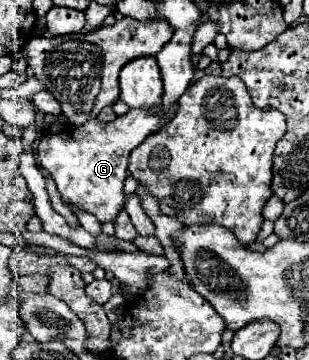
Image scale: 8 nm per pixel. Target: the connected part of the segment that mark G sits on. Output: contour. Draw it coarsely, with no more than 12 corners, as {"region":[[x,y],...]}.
{"region":[[161,113],[43,131],[61,201],[115,221],[129,155]]}

